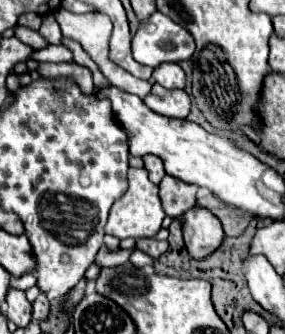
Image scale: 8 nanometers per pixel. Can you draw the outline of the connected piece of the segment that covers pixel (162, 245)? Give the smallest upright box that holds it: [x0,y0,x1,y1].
[136,238,168,258]

